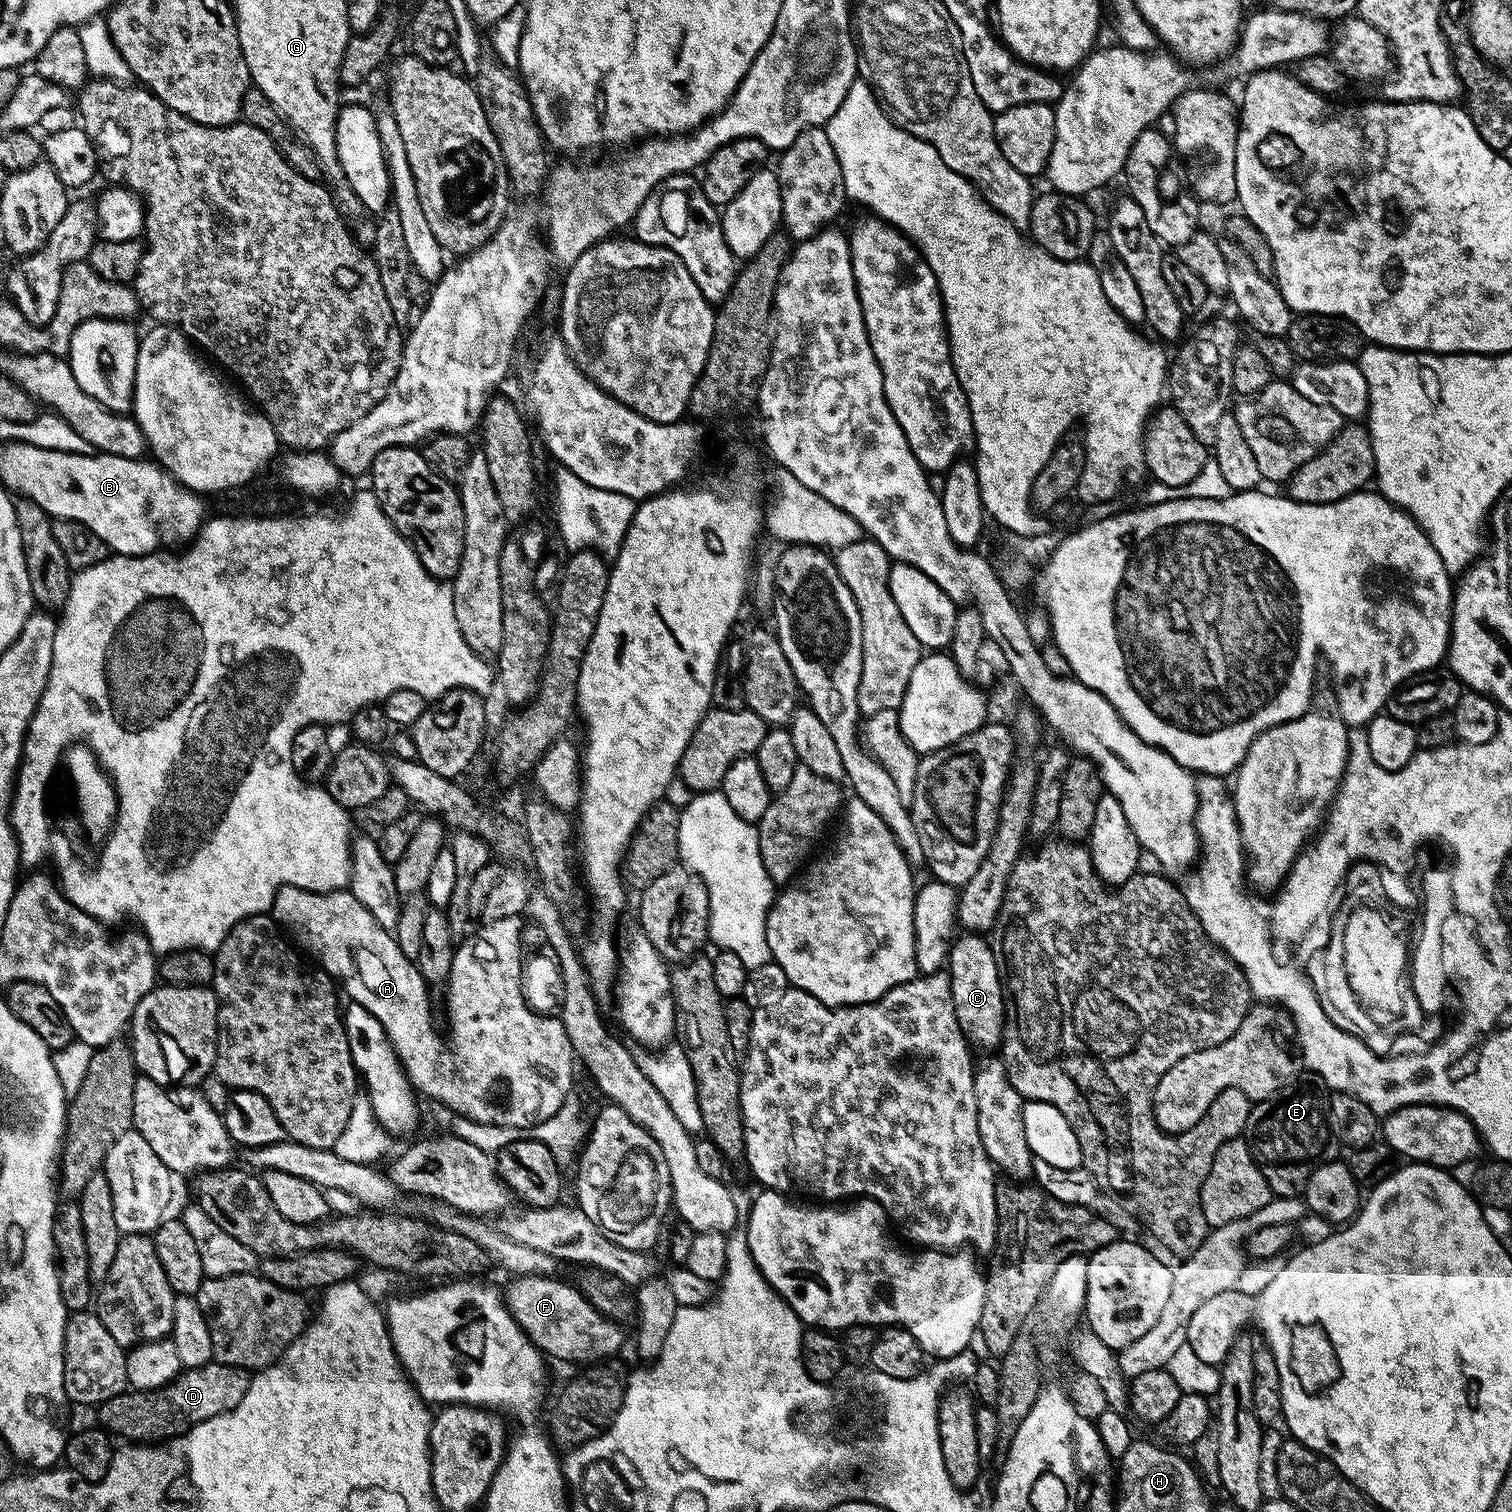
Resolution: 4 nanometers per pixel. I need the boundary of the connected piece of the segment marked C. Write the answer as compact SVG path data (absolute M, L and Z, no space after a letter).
M963 933L951 941L946 961L946 975L950 982L954 1014L964 1031L964 1039L984 1050L999 1047L1003 1041L1005 1023L1004 988L998 974L997 960L991 943L979 933Z

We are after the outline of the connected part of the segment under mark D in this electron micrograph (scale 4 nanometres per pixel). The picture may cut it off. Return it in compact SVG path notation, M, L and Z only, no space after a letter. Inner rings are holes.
M203 1364L197 1368L186 1368L180 1371L164 1388L155 1388L149 1392L139 1390L125 1390L120 1395L104 1400L95 1409L99 1427L113 1437L125 1436L128 1442L163 1442L180 1436L183 1432L191 1430L193 1424L201 1424L223 1412L234 1410L238 1402L242 1402L242 1394L250 1386L252 1376L249 1369L235 1368L229 1364Z

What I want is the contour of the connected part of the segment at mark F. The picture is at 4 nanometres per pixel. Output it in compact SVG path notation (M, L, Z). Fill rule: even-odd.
M518 1276L515 1277L506 1291L506 1303L508 1312L518 1322L518 1326L532 1340L532 1343L540 1349L545 1357L553 1356L556 1360L569 1360L572 1364L588 1366L593 1362L604 1362L612 1356L624 1344L624 1332L617 1321L608 1316L603 1316L592 1303L580 1293L575 1283L567 1284L561 1278L549 1276Z

